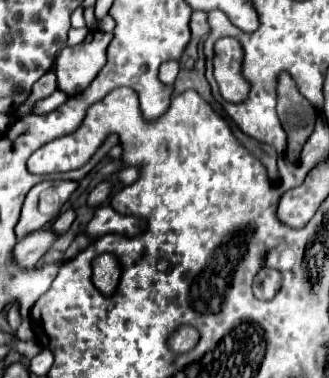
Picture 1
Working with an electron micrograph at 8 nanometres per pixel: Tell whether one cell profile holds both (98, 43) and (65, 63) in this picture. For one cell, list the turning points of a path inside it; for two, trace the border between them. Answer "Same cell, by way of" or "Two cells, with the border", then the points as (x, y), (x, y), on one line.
Same cell, by way of (88, 62)

